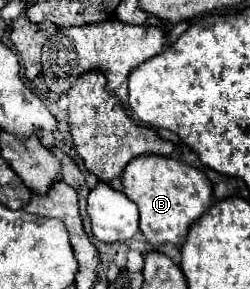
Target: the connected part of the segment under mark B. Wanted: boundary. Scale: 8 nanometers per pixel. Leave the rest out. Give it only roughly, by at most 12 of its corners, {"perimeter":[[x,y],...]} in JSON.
{"perimeter":[[140,155],[124,167],[154,249],[180,247],[212,205],[200,169]]}

